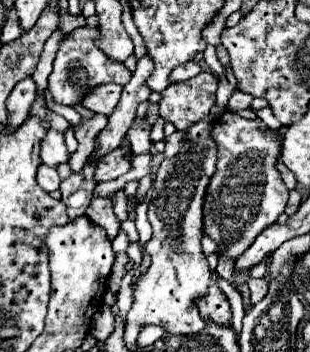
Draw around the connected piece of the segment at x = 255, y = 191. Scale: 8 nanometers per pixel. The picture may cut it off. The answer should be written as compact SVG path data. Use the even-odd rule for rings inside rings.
M224 111L214 123L212 123L212 139L218 149L218 163L216 163L216 175L210 179L206 195L204 195L204 233L216 241L218 251L216 257L228 255L230 259L238 259L250 243L270 225L276 223L278 215L284 213L288 203L288 189L280 179L280 173L276 169L276 159L280 155L280 133L262 133L254 121L248 121L240 117L238 113Z

